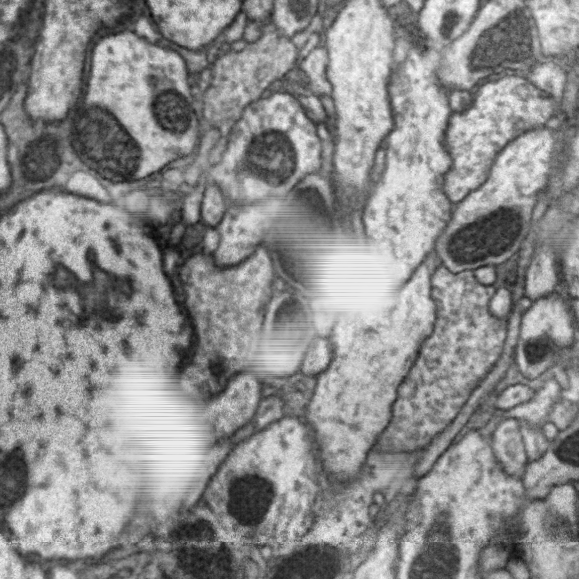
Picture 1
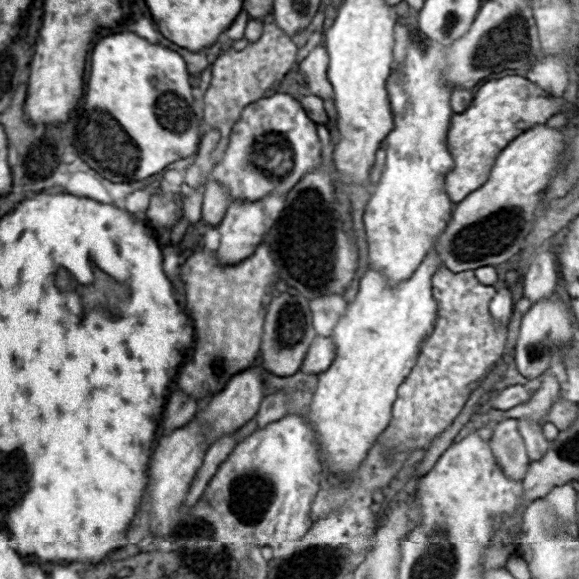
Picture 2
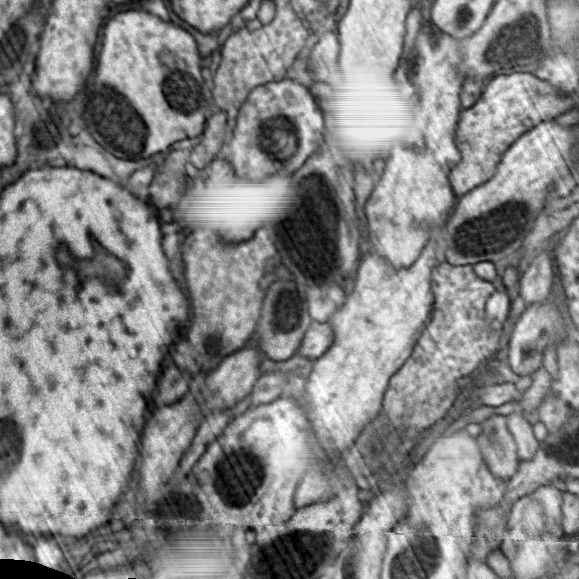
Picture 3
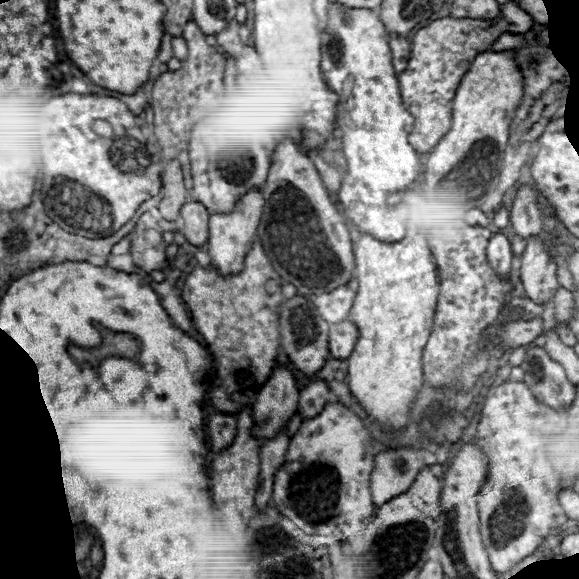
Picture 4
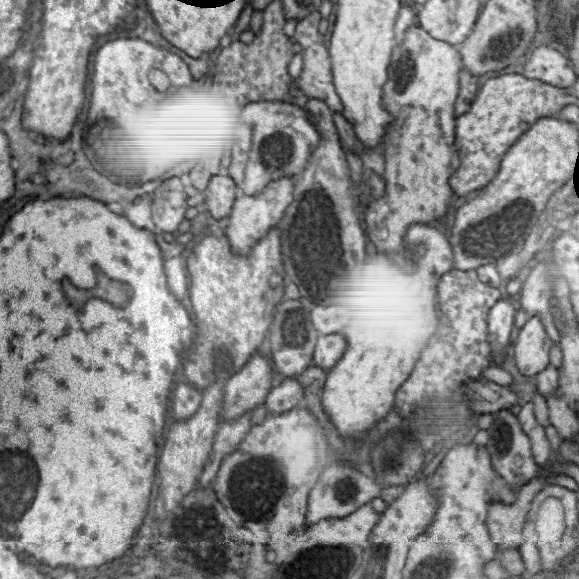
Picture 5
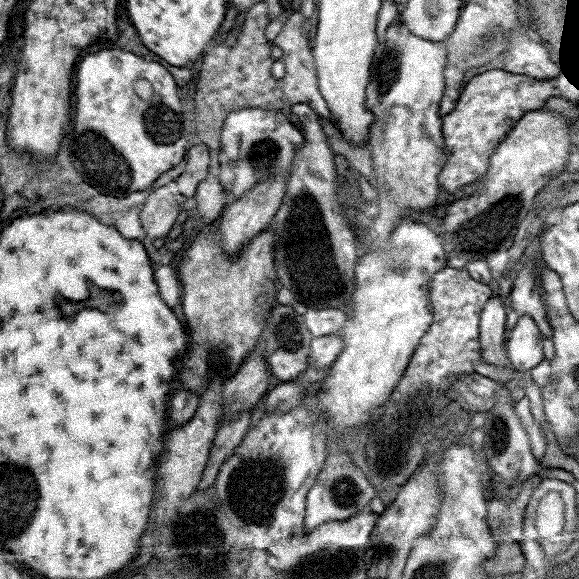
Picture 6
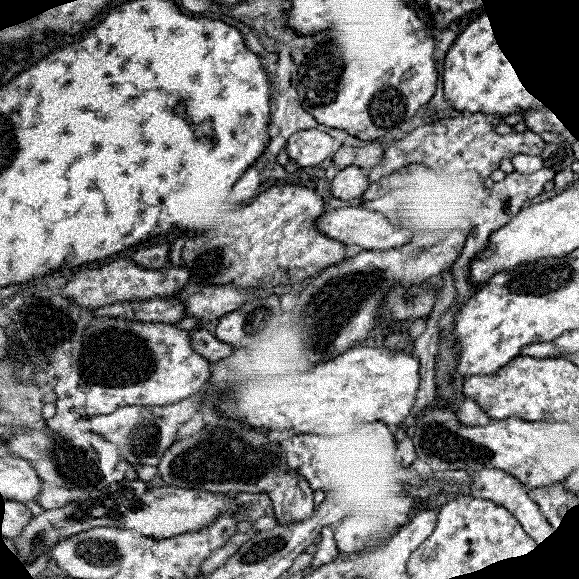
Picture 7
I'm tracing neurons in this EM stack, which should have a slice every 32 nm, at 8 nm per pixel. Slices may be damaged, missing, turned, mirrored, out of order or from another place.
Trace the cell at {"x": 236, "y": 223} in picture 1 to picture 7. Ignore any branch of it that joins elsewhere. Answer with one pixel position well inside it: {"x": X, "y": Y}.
{"x": 367, "y": 231}

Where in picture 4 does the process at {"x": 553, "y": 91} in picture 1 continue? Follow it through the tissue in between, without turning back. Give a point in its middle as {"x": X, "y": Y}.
{"x": 472, "y": 1}

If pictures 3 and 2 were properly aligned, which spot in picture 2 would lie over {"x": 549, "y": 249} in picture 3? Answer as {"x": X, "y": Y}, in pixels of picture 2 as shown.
{"x": 550, "y": 250}

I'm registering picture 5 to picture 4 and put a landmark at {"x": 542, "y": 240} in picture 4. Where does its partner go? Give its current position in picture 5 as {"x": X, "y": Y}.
{"x": 545, "y": 316}

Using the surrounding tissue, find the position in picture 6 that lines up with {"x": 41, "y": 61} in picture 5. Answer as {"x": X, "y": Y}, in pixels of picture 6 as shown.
{"x": 24, "y": 74}

